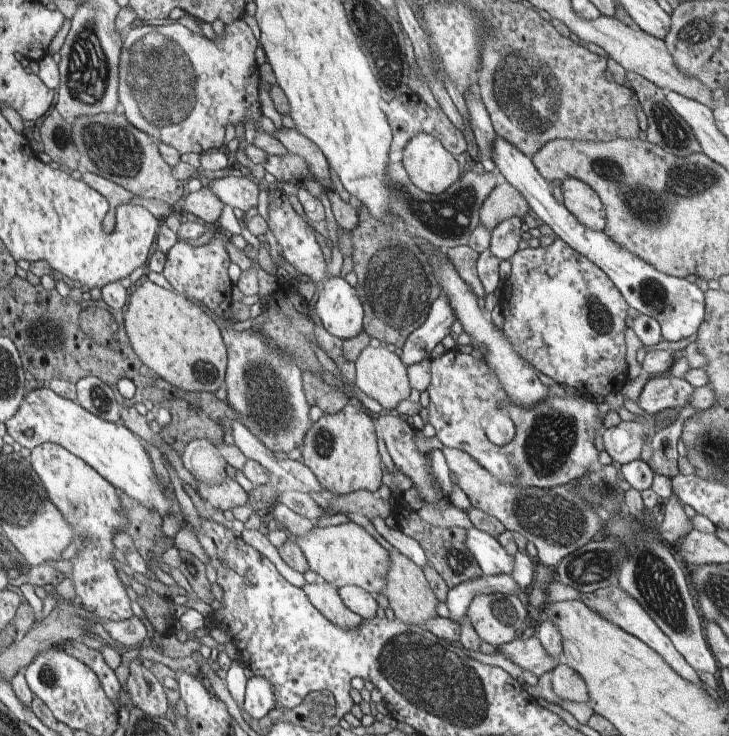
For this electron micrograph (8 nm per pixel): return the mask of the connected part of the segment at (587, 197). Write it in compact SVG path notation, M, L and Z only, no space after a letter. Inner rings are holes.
M569 177L559 183L564 193L564 206L576 220L590 230L604 231L607 224L606 210L598 194L582 180Z

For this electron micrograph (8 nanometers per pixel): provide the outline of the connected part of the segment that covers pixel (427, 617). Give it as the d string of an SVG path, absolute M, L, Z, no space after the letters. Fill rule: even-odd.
M398 550L389 554L392 557L392 568L389 570L388 585L383 591L388 599L389 608L394 611L394 615L401 622L422 627L424 622L429 622L432 618L437 617L436 608L440 602L434 596L422 568Z

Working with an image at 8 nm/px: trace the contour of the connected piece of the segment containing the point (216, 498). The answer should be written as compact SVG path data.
M227 477L224 482L218 486L210 486L210 484L197 480L198 494L207 506L213 510L225 511L237 506L245 506L248 500L246 493L240 484L234 478Z

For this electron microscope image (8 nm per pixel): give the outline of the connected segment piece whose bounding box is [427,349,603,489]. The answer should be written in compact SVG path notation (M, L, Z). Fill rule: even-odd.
M457 349L446 351L440 358L431 359L430 384L428 394L430 404L428 410L428 423L434 428L435 436L445 445L452 449L465 451L470 458L474 458L485 470L498 480L498 482L510 484L510 486L522 488L548 489L567 485L571 480L581 478L582 474L590 471L590 468L599 462L598 450L594 446L596 432L603 428L602 416L598 406L591 398L581 396L550 396L548 402L542 402L540 406L526 408L519 406L513 408L509 396L502 390L502 384L490 370L487 364L478 358L472 358L470 354L462 354ZM503 408L512 410L516 423L516 434L514 439L504 446L496 446L486 438L482 432L481 418L489 410Z

